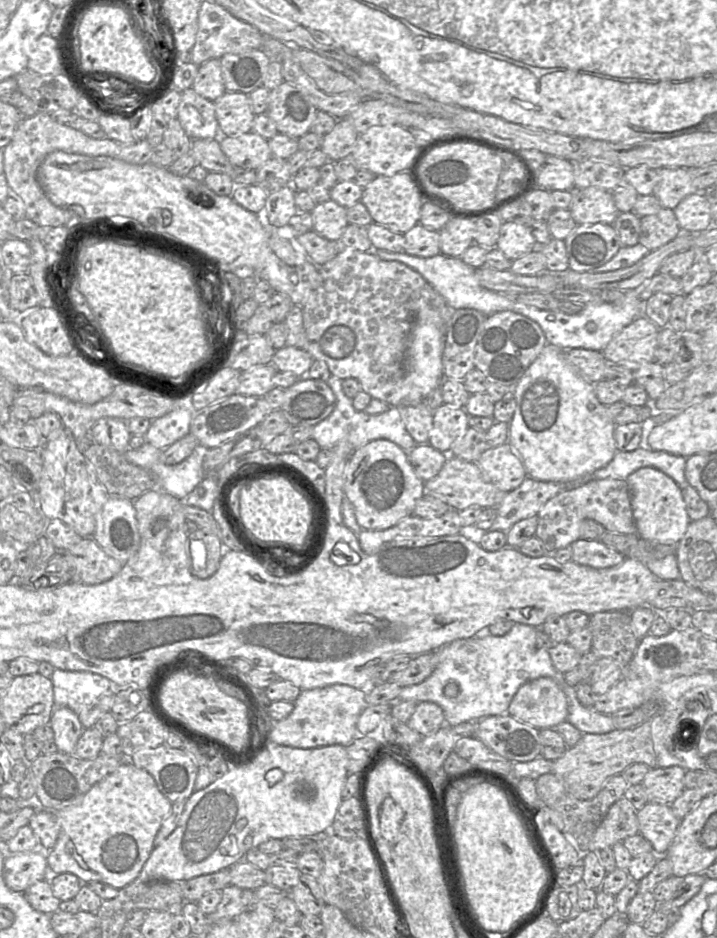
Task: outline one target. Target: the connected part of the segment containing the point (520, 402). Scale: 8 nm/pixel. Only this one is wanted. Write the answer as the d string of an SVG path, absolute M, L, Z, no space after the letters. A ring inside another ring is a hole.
M548 343L540 355L532 362L525 371L518 383L511 388L513 398L516 401L516 410L512 419L508 422L509 438L508 443L513 447L521 458L527 472L527 476L539 481L570 482L606 466L617 453L616 442L614 439L614 430L616 424L607 412L607 406L604 406L598 400L594 384L587 381L568 361L565 359L565 350Z

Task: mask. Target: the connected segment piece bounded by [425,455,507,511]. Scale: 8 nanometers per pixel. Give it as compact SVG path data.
M448 455L448 459L440 472L425 482L425 493L438 497L445 502L450 509L460 511L471 506L484 508L497 507L507 492L501 491L492 483L487 482L482 477L480 468L476 462L468 462Z

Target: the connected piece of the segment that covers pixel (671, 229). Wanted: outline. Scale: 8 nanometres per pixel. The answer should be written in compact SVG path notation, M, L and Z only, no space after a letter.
M661 208L657 213L640 218L639 243L649 251L673 240L681 231L672 209Z

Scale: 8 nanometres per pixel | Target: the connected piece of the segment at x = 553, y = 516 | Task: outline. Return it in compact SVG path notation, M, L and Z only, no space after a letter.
M626 480L589 481L574 489L559 493L539 510L535 536L543 542L547 554L547 552L570 546L580 539L580 524L584 519L593 519L611 532L637 534L631 502L632 495Z

